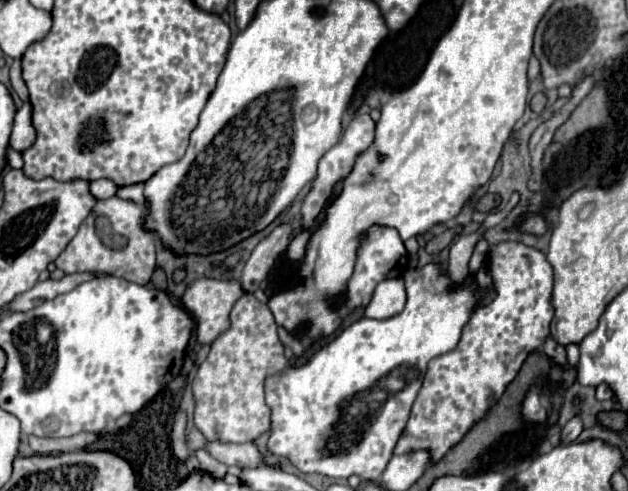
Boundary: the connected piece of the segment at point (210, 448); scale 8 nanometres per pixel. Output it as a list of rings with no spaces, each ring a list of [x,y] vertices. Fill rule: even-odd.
[[[207,442],[205,444],[207,452],[217,458],[219,462],[227,466],[261,466],[263,458],[253,442],[247,444],[229,444],[229,442]]]

